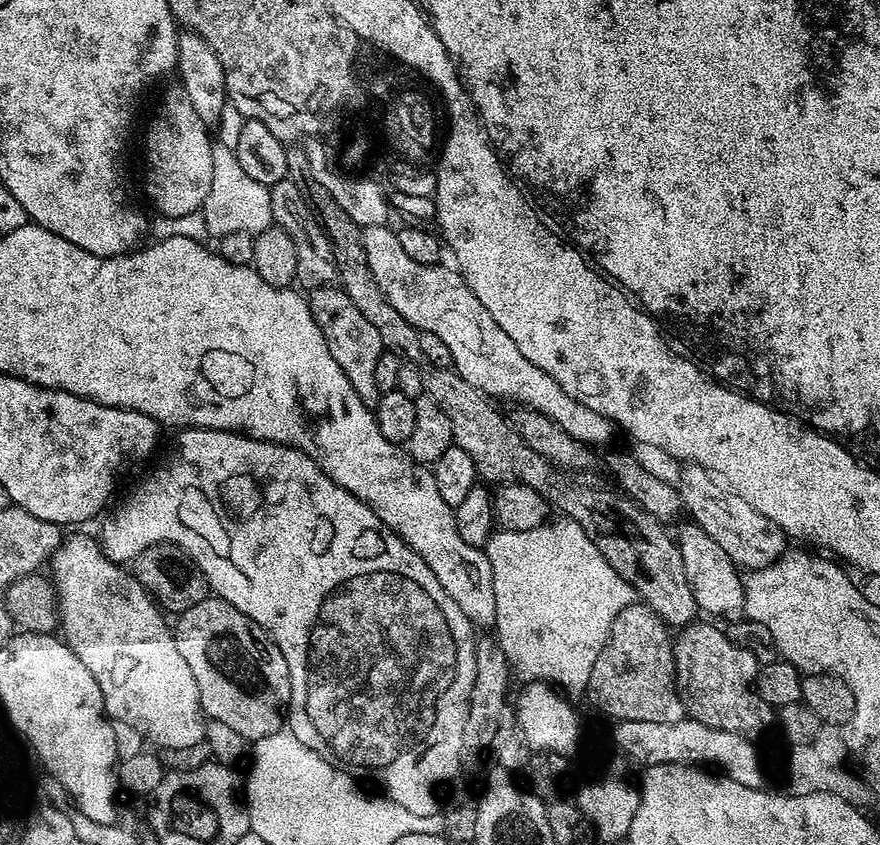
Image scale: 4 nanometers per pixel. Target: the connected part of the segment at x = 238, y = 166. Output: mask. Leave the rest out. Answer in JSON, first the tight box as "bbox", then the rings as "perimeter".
{"bbox":[202,147,273,238],"perimeter":[[[217,147],[213,156],[213,185],[202,207],[209,233],[219,238],[226,234],[243,232],[259,234],[273,227],[272,193],[269,185],[254,182],[254,178],[250,178],[250,174],[242,170],[242,162],[238,162],[236,153],[231,147]]]}

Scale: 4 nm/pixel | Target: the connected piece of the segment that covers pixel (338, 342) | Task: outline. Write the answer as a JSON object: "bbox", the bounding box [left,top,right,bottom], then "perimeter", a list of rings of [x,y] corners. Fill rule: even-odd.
{"bbox":[307,286,386,402],"perimeter":[[[316,286],[311,291],[312,296],[307,297],[308,304],[312,307],[316,321],[324,327],[324,337],[328,340],[331,353],[334,354],[338,366],[342,366],[342,370],[356,393],[366,402],[371,401],[378,392],[376,387],[378,362],[386,351],[386,345],[384,339],[380,337],[378,326],[374,326],[374,322],[370,322],[364,317],[362,310],[358,310],[358,306],[354,306],[354,302],[343,288]]]}

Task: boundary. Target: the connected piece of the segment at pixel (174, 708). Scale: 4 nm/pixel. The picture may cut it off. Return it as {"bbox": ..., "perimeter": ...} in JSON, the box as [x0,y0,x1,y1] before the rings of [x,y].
{"bbox":[52,536,206,748],"perimeter":[[[84,536],[74,537],[69,542],[68,548],[67,544],[59,547],[54,552],[55,557],[56,565],[52,568],[52,576],[56,579],[54,588],[58,593],[58,628],[61,633],[64,631],[62,639],[70,651],[76,655],[78,662],[82,662],[82,666],[86,666],[86,670],[94,676],[94,682],[98,682],[98,690],[102,690],[102,698],[104,699],[104,711],[113,721],[121,720],[126,722],[126,726],[134,726],[134,730],[138,730],[144,736],[145,741],[152,743],[153,740],[160,748],[192,748],[199,740],[201,743],[205,739],[204,725],[206,720],[200,711],[198,682],[194,682],[194,674],[190,674],[190,666],[186,666],[186,658],[182,658],[182,654],[178,650],[173,629],[168,629],[168,624],[164,621],[165,613],[157,607],[144,585],[127,567],[116,564],[105,555],[99,543],[96,545],[94,541],[87,540]]]}

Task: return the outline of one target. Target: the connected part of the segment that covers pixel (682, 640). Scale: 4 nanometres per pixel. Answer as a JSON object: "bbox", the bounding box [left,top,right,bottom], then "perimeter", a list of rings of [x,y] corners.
{"bbox":[671,623,770,737],"perimeter":[[[685,623],[677,636],[675,633],[671,650],[677,689],[691,719],[714,730],[730,730],[740,736],[751,737],[752,732],[763,730],[770,710],[754,687],[757,660],[748,648],[732,641],[723,627],[700,623]]]}

